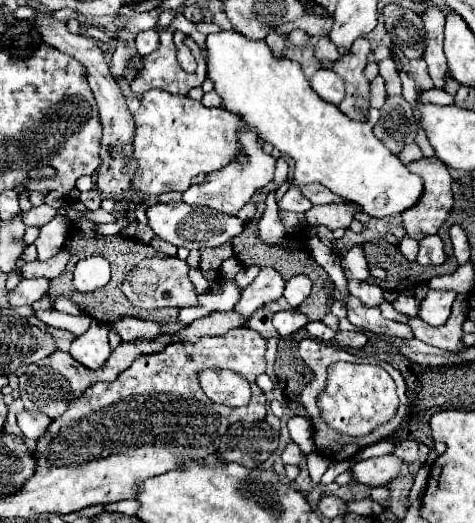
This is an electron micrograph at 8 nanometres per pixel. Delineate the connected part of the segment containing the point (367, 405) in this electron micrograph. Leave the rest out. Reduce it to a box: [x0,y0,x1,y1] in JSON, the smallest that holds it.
[317,363,399,437]

